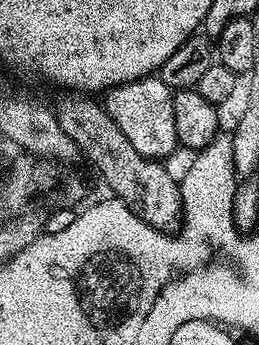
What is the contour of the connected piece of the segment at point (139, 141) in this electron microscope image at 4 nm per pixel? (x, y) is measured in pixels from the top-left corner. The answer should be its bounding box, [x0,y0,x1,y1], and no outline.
[102,74,178,158]

